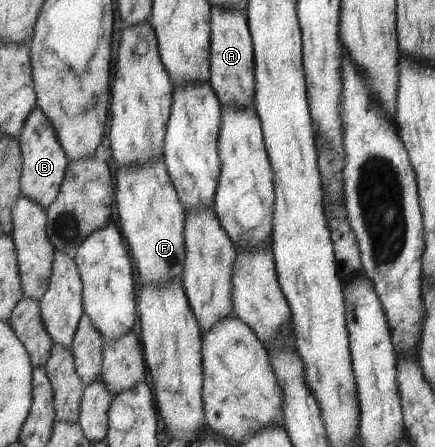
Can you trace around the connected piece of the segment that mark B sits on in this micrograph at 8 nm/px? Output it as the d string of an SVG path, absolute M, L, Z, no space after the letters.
M39 107L27 118L19 140L24 155L22 193L48 210L62 192L62 183L71 161L59 141L53 122Z

